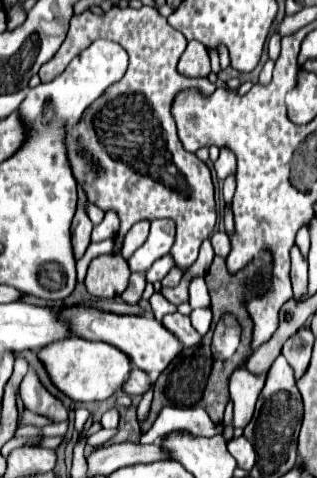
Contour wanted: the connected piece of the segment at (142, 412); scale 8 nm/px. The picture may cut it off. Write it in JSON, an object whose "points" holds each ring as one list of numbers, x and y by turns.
{"points":[[148,390,143,396,142,400,137,408,137,419,139,422,142,422,147,418,151,406,151,402,153,399,153,390]]}

